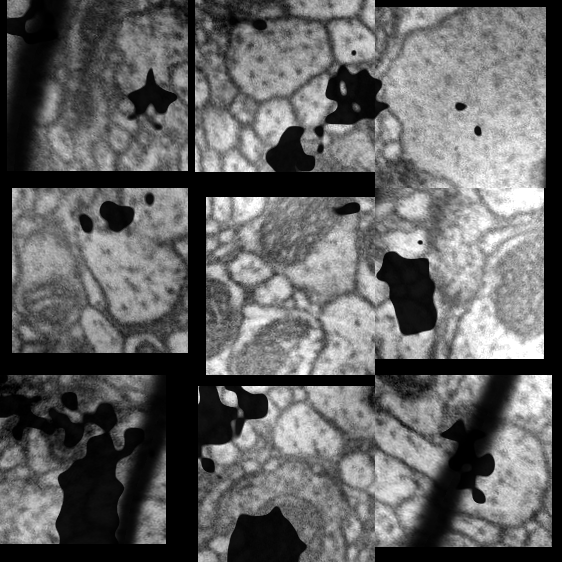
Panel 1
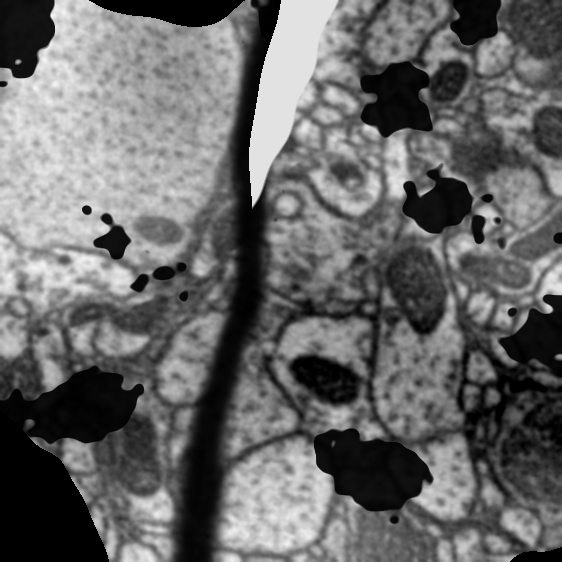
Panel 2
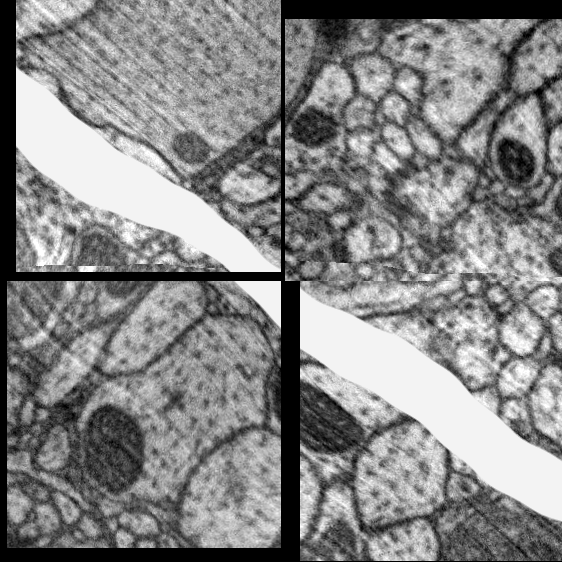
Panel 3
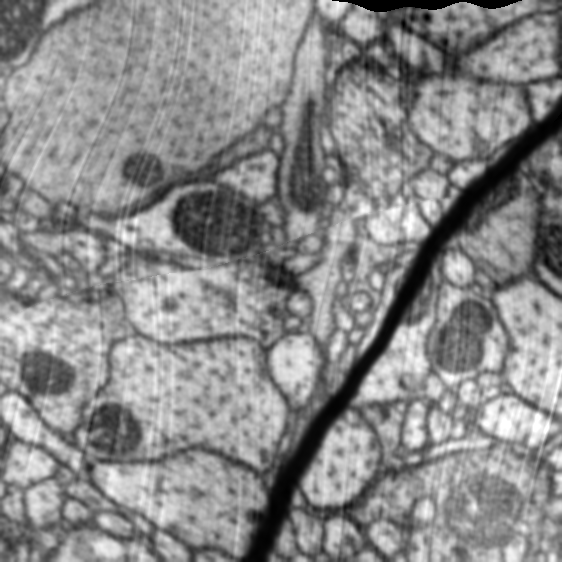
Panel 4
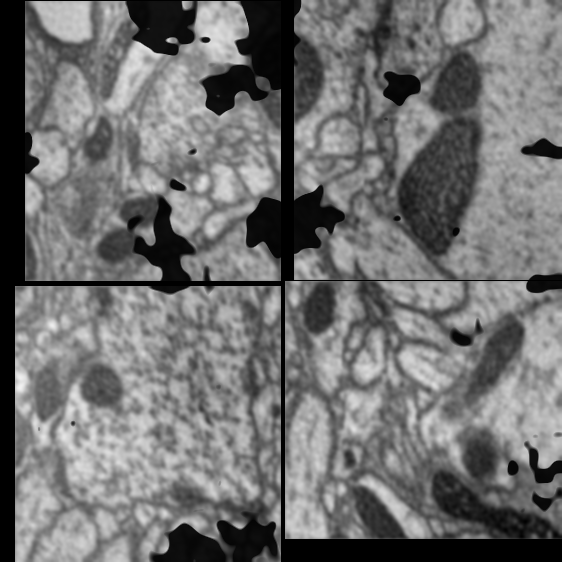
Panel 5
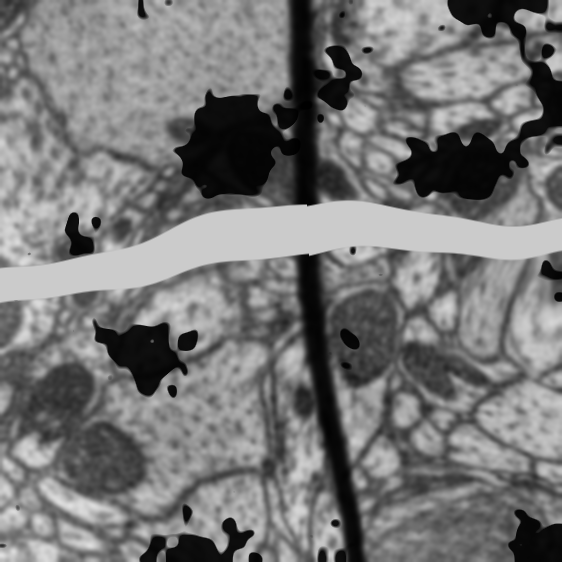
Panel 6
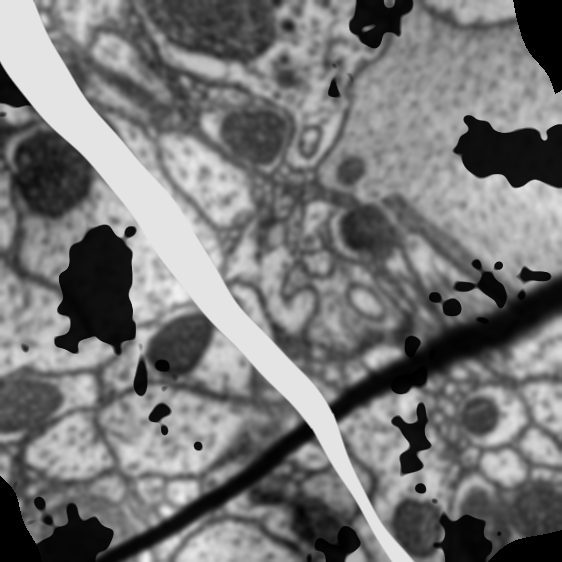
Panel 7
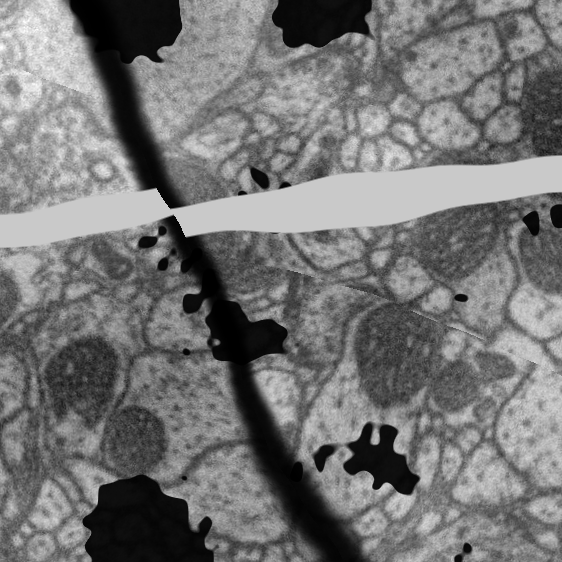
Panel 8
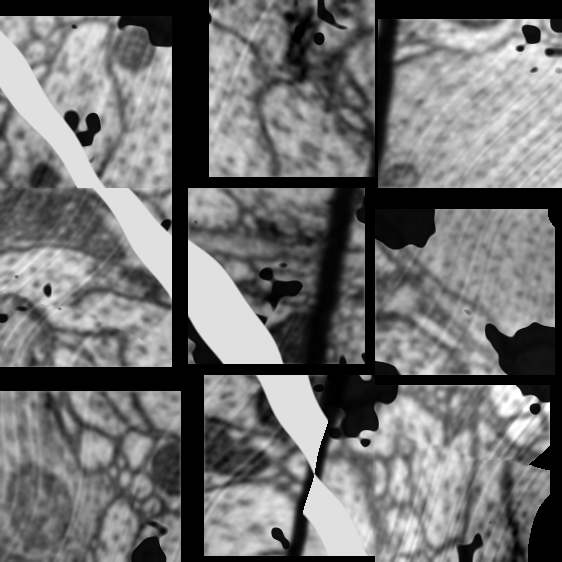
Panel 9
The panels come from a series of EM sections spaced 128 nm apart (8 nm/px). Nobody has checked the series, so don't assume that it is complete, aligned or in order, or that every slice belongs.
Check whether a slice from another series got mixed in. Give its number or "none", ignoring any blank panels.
5

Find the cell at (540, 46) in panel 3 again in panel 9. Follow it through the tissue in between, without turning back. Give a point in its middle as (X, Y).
(440, 476)

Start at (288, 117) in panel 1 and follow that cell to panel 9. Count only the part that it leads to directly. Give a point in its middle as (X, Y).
(399, 485)

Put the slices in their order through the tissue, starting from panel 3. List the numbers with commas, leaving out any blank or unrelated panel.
3, 7, 2, 6, 8, 1, 4, 9

